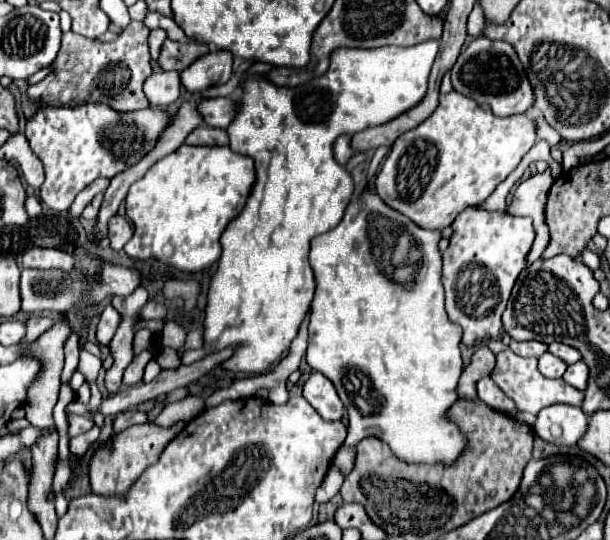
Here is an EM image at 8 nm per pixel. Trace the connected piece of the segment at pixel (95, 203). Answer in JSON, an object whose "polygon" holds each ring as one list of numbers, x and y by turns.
{"polygon":[[96,194,96,198,84,208,84,212,82,212,82,218,88,218,88,220,96,220,96,214,98,214,98,210,100,210,100,202,102,202,104,198,102,198,102,194]]}

